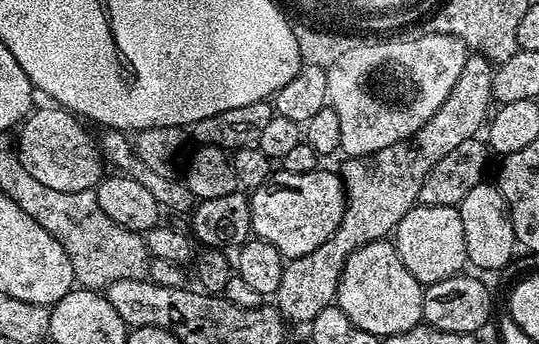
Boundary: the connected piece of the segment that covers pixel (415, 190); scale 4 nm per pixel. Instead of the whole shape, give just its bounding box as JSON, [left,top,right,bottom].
[274,52,494,324]

